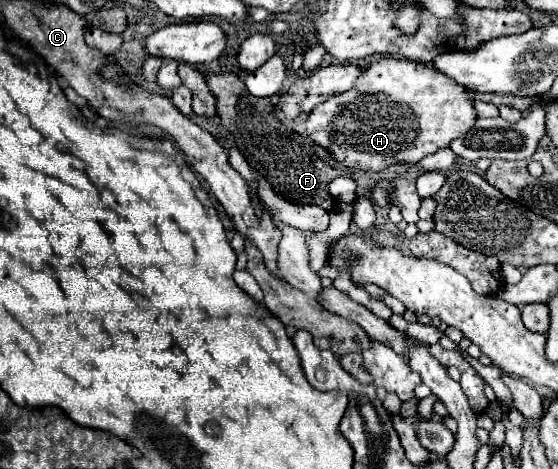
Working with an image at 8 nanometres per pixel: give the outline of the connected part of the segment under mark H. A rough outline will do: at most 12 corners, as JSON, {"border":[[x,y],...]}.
{"border":[[382,57],[312,109],[348,171],[414,165],[476,121],[466,89]]}

